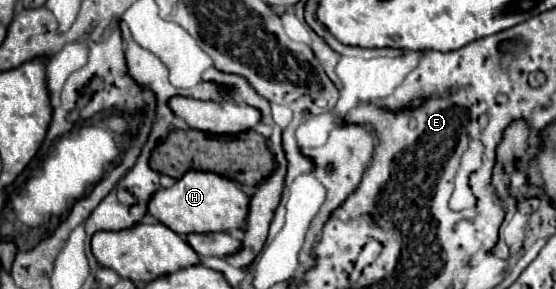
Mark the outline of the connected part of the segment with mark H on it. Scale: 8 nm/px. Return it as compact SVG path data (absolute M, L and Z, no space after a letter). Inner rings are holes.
M187 172L181 180L161 175L162 187L149 202L149 214L161 220L165 226L177 234L195 234L195 232L231 232L243 230L247 224L251 196L245 194L235 180L213 172Z

